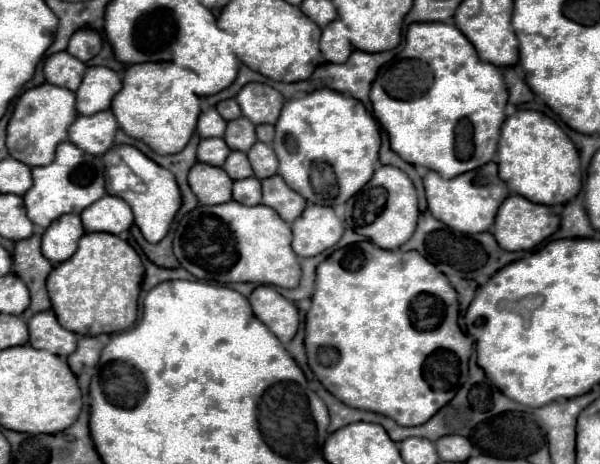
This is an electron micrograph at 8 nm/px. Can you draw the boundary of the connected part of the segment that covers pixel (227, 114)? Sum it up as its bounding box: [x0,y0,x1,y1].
[215,99,241,121]

